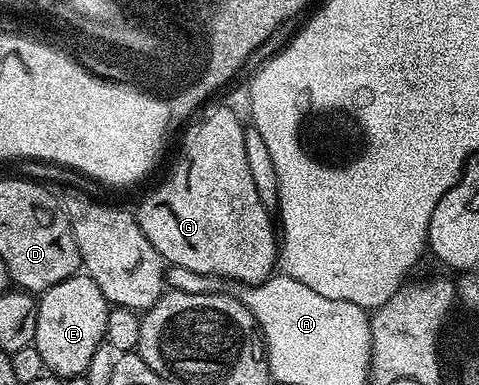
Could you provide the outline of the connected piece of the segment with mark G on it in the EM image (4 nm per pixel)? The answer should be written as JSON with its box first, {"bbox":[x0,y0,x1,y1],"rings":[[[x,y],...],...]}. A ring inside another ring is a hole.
{"bbox":[136,104,280,286],"rings":[[[213,104],[181,133],[182,153],[170,177],[155,192],[143,198],[142,205],[136,208],[136,219],[148,242],[152,242],[167,265],[184,266],[188,270],[196,270],[196,274],[221,276],[226,282],[243,280],[241,283],[246,286],[262,284],[276,272],[276,261],[280,256],[276,228],[271,213],[260,202],[260,194],[256,194],[252,173],[248,170],[244,124],[238,121],[237,114],[228,105]]]}

